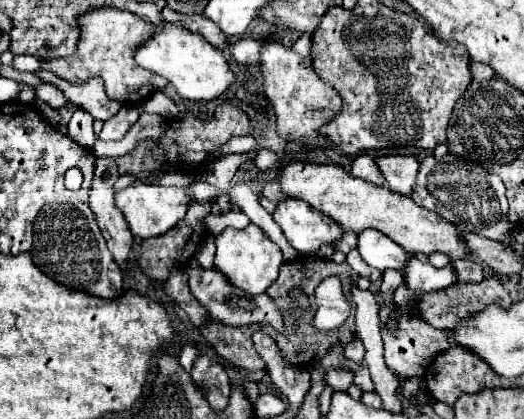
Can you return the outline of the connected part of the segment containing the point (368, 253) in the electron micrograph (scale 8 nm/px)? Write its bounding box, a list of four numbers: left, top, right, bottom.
[357,231,413,271]

